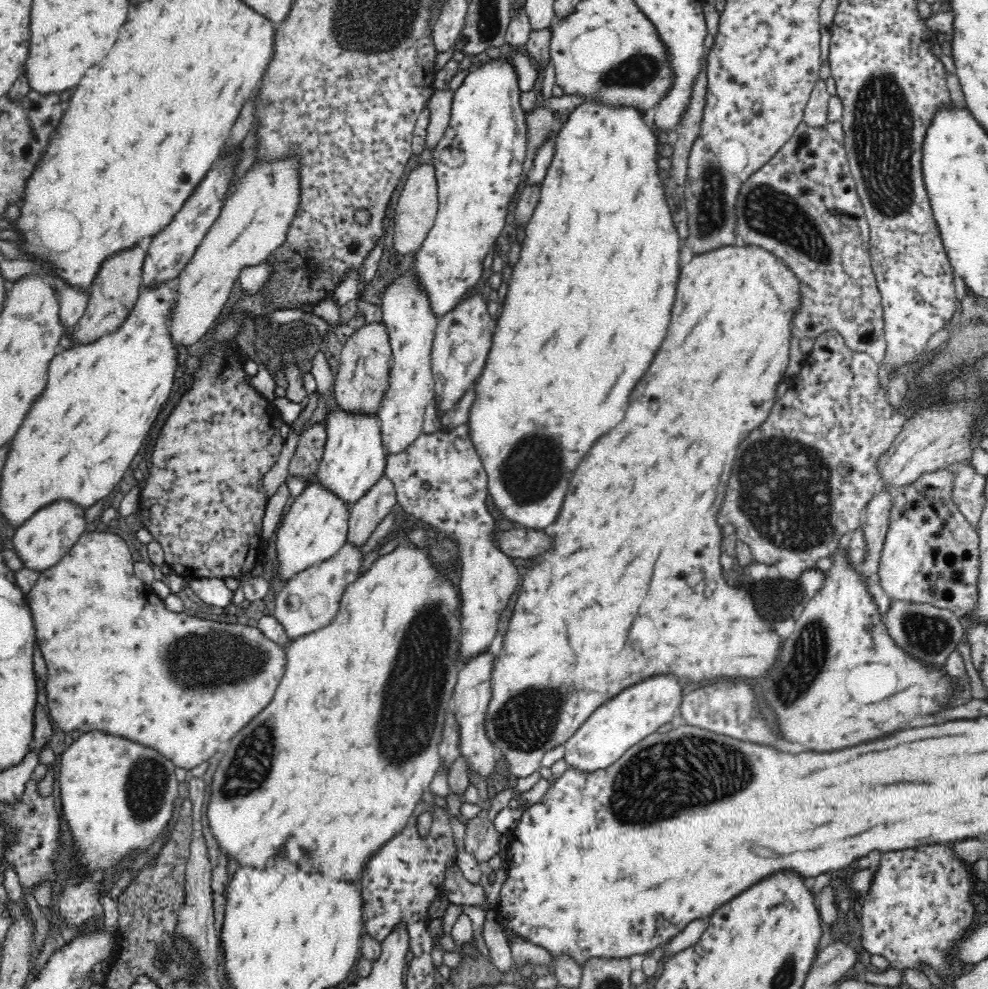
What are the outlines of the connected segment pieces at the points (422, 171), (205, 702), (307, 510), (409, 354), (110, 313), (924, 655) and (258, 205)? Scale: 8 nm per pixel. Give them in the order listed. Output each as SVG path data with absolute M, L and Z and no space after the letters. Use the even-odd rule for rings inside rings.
M420 164L418 168L410 172L400 197L394 203L392 212L394 221L392 240L396 252L404 256L415 253L421 248L435 223L438 208L437 194L437 182L432 165Z
M83 533L76 544L62 556L60 562L39 573L36 584L27 592L26 601L30 607L35 624L37 650L40 650L46 661L47 711L54 722L65 732L80 731L102 732L109 736L118 736L136 742L164 756L174 763L175 767L191 770L202 762L212 758L222 743L229 742L252 718L256 718L274 698L276 689L284 676L287 667L286 646L270 640L258 627L250 624L219 622L187 615L183 612L172 612L166 608L151 586L142 582L135 574L135 561L130 555L126 542L115 533ZM72 550L86 560L72 560Z
M316 482L294 499L276 530L277 579L285 584L299 572L332 558L346 544L350 506Z
M407 271L398 277L384 293L383 324L392 351L388 388L376 412L380 423L382 445L387 455L395 455L411 445L422 434L426 407L435 400L431 372L431 348L439 318L432 313L428 296L415 274Z
M136 246L108 258L100 266L98 276L89 288L89 302L84 315L78 324L67 332L73 344L78 346L92 344L101 336L116 332L116 329L124 324L138 302L139 292L142 289L142 270L145 257L144 250Z
M891 601L891 607L886 613L884 624L894 643L912 659L936 667L944 668L948 655L956 651L958 643L966 638L966 630L960 622L960 616L947 608L938 608L926 603L906 603L904 601Z
M294 157L273 163L254 163L237 185L236 192L225 200L218 218L208 230L207 236L204 236L194 257L176 278L176 303L166 322L174 347L188 348L198 342L210 328L213 328L224 304L230 298L232 286L242 268L264 263L276 251L276 248L282 247L287 238L286 230L290 227L290 220L294 218L298 210L298 198L300 198L298 166L300 163Z

